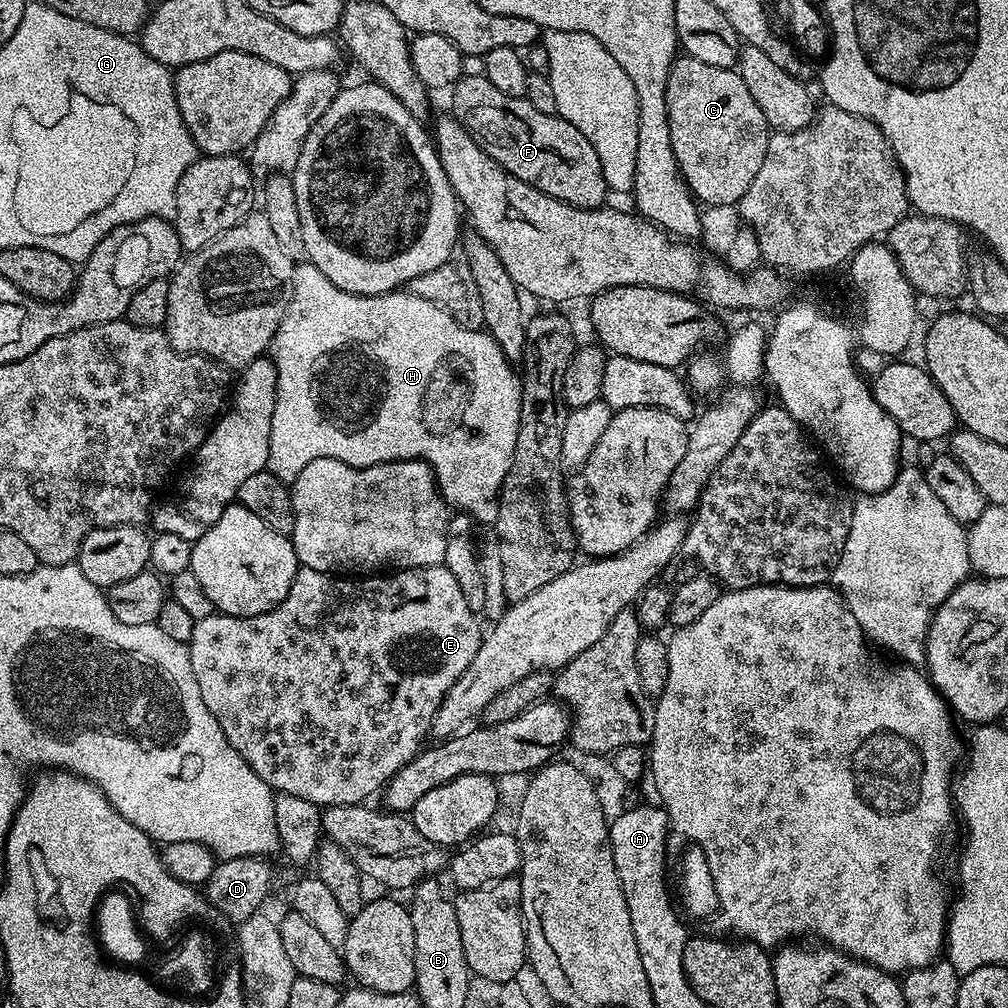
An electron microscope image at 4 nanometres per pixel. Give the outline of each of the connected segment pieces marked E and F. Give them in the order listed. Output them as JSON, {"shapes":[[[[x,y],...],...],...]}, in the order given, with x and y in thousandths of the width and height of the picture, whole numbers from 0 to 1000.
{"shapes":[[[[436,560],[426,563],[399,563],[386,566],[384,569],[365,569],[360,573],[338,573],[333,569],[316,567],[311,563],[298,562],[295,563],[292,569],[292,577],[288,581],[288,589],[284,589],[284,593],[280,593],[280,597],[276,597],[276,601],[272,601],[272,605],[255,611],[211,609],[195,615],[192,621],[192,629],[187,635],[186,640],[187,648],[188,649],[188,661],[192,661],[192,673],[196,673],[196,685],[200,685],[200,696],[204,696],[204,704],[208,704],[208,708],[212,708],[216,720],[220,720],[220,728],[224,728],[224,736],[228,736],[228,740],[232,740],[232,744],[236,744],[236,748],[240,748],[240,752],[244,752],[248,764],[252,764],[252,768],[256,768],[256,772],[260,772],[260,776],[268,779],[271,787],[283,786],[284,788],[292,788],[293,791],[302,792],[306,796],[316,800],[333,798],[360,799],[362,796],[368,795],[368,790],[372,786],[374,789],[381,779],[385,777],[385,773],[395,764],[399,764],[399,760],[403,760],[413,751],[414,746],[418,745],[419,739],[422,737],[422,735],[420,736],[421,729],[423,731],[426,729],[429,713],[438,696],[438,692],[442,692],[446,681],[450,681],[450,677],[454,677],[454,673],[458,673],[462,661],[466,661],[466,657],[470,657],[470,649],[474,649],[474,641],[478,634],[478,623],[476,627],[476,619],[472,615],[475,615],[473,608],[468,607],[466,601],[462,601],[462,593],[458,593],[458,581],[454,581],[454,573],[450,573],[450,569],[446,569],[444,563]]],[[[459,74],[446,88],[448,94],[447,114],[457,123],[465,133],[510,177],[538,188],[546,196],[554,196],[565,204],[574,206],[594,206],[605,194],[605,188],[601,177],[597,173],[597,161],[593,161],[593,152],[589,145],[585,145],[581,133],[573,129],[573,125],[565,125],[557,115],[538,113],[538,109],[530,109],[530,105],[520,95],[498,93],[490,81],[479,75]]]]}

